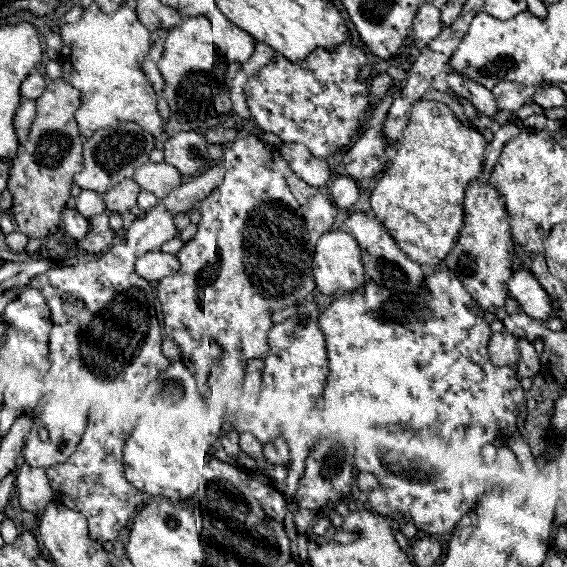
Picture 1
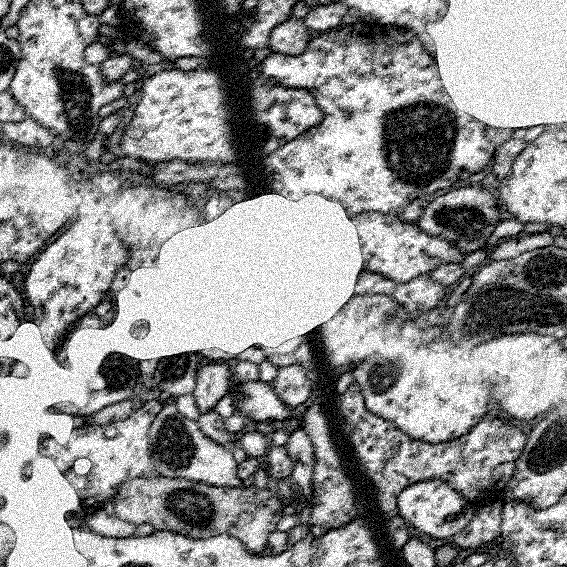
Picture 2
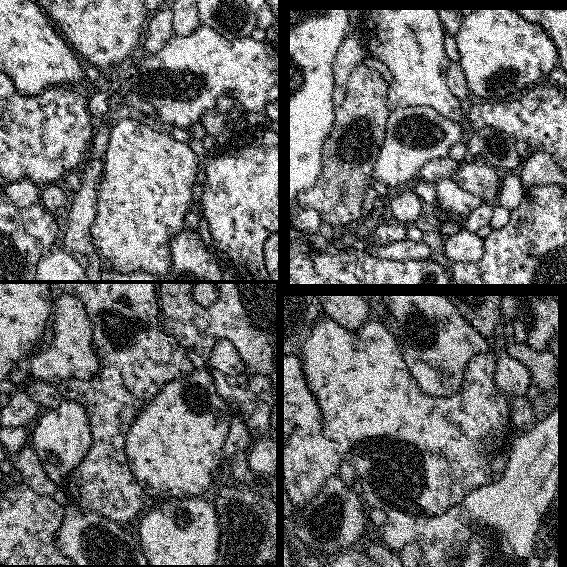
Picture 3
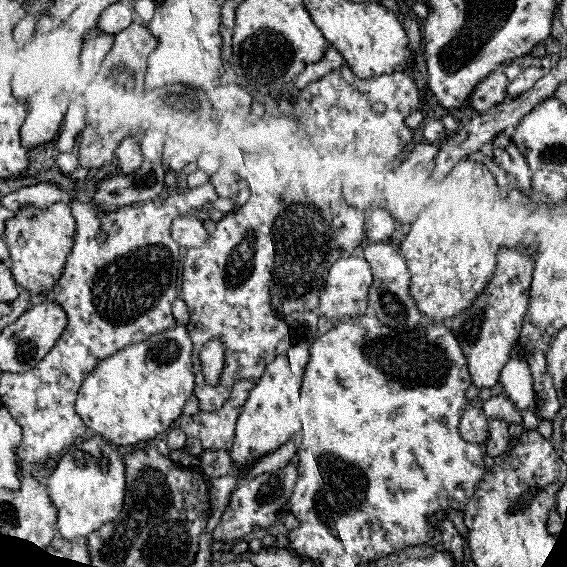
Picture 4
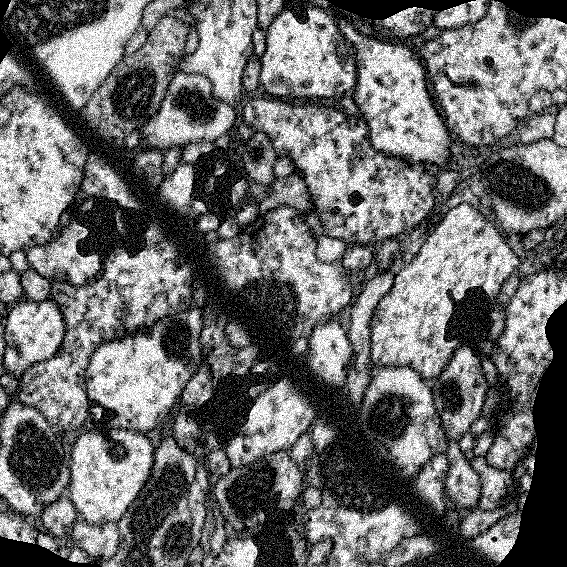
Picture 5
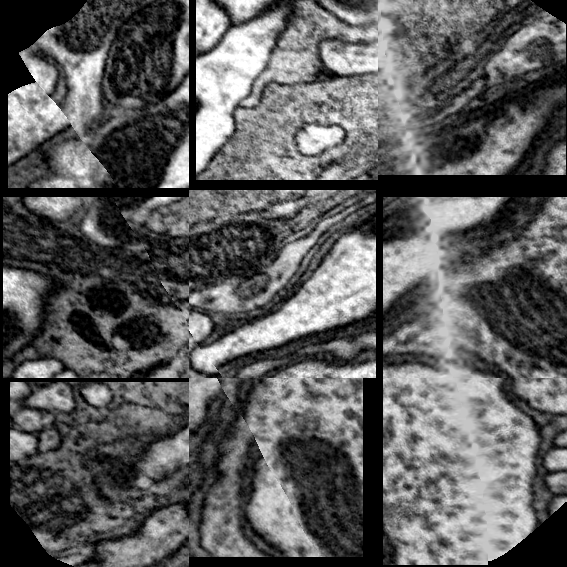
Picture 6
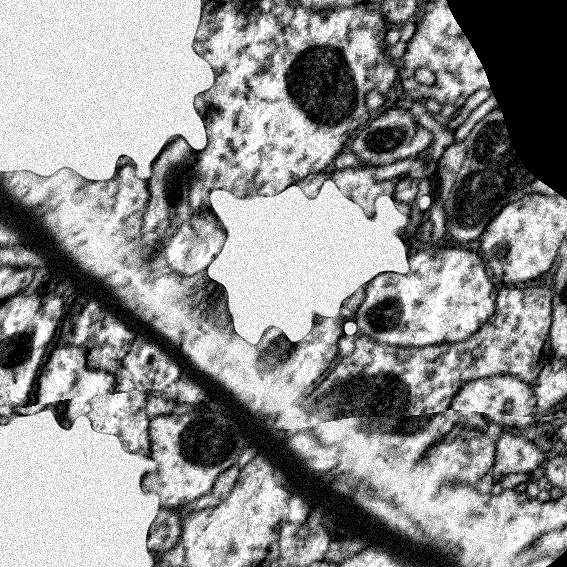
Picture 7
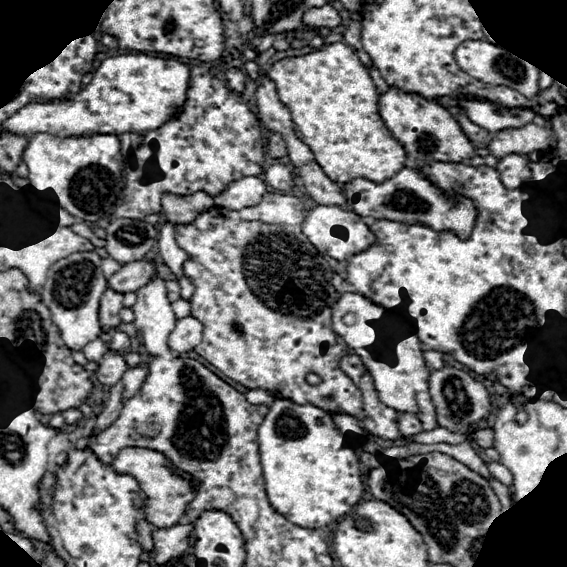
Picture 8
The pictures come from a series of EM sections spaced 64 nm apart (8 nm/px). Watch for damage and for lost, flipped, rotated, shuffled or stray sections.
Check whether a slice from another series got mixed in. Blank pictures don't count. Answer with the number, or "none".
6

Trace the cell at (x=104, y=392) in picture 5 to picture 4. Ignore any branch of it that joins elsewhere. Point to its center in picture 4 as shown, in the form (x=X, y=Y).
(x=134, y=395)

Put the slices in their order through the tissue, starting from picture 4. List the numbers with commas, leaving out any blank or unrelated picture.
4, 1, 7, 8, 2, 3, 5

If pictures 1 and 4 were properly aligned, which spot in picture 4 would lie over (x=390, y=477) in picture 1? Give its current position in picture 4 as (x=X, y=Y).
(x=318, y=527)

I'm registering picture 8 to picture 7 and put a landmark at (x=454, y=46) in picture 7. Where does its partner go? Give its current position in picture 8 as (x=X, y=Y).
(x=548, y=444)

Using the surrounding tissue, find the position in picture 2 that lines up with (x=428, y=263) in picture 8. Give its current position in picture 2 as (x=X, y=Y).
(x=314, y=165)

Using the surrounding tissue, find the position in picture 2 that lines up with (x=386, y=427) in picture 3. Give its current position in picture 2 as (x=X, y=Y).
(x=370, y=147)

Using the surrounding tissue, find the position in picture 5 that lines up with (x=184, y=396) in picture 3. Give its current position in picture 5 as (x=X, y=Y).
(x=165, y=329)

